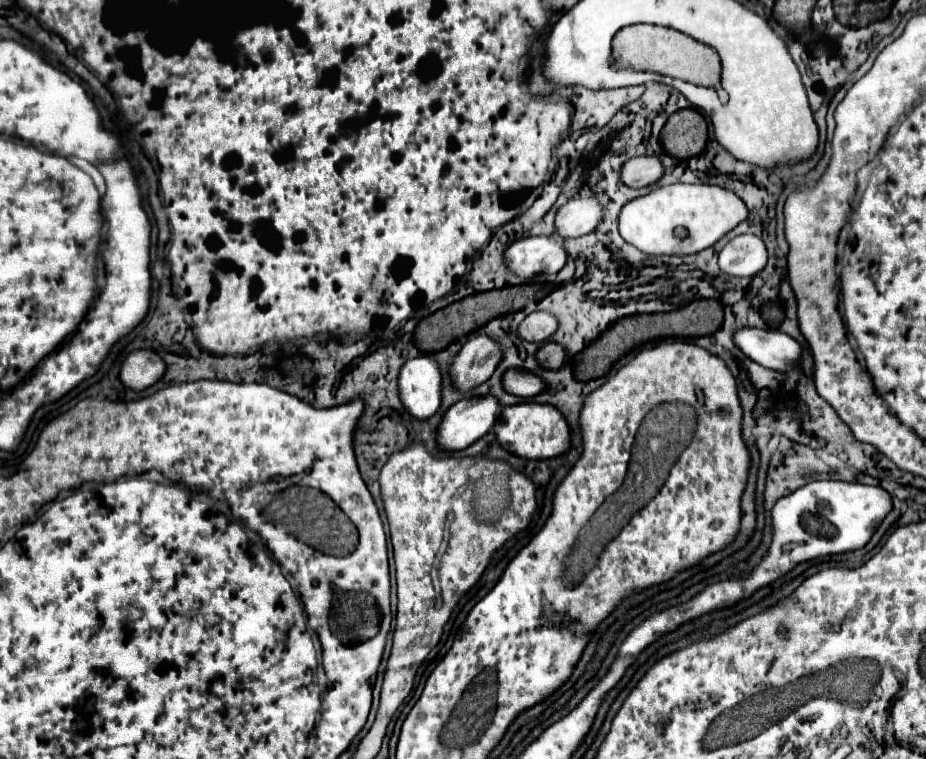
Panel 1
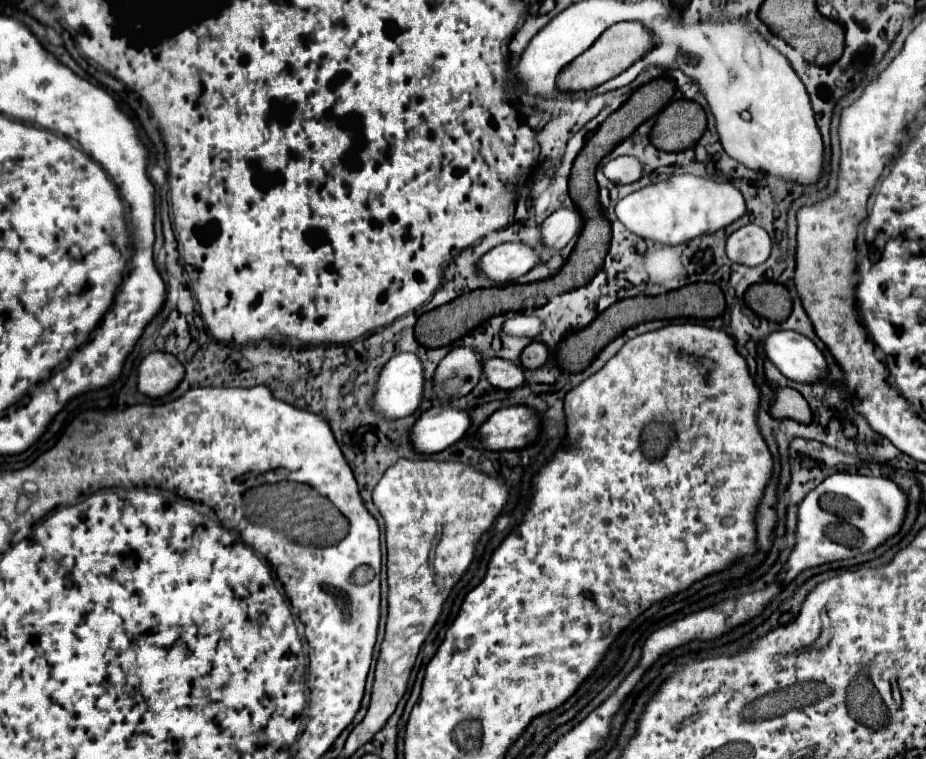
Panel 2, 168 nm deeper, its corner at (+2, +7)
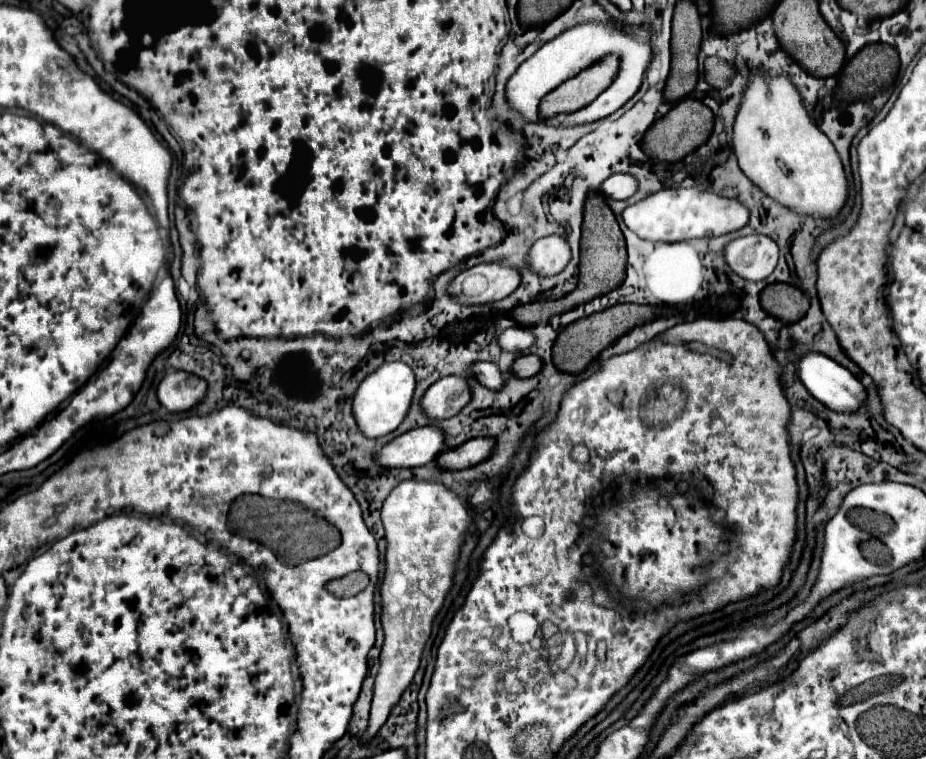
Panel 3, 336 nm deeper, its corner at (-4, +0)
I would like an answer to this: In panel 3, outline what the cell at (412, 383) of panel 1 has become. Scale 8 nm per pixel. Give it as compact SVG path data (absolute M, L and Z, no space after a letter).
M403 361L383 363L371 375L367 375L353 395L353 413L361 433L369 439L377 439L395 431L409 411L413 389L415 389L415 375L411 367L405 365Z

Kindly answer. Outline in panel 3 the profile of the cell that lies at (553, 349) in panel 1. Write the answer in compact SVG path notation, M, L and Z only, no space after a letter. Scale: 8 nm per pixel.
M521 355L515 359L513 367L511 367L513 375L517 375L519 379L525 379L525 377L533 377L541 371L541 359L537 355Z

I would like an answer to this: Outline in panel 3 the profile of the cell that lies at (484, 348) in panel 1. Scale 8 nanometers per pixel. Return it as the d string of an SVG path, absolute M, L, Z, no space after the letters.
M443 377L425 391L421 407L427 417L439 421L457 415L469 399L471 391L463 377Z

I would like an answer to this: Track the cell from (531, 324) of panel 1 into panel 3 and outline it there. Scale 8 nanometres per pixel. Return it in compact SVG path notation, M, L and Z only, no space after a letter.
M509 327L509 329L501 331L497 341L499 341L499 347L503 351L521 353L521 351L529 349L535 343L535 337L527 327Z

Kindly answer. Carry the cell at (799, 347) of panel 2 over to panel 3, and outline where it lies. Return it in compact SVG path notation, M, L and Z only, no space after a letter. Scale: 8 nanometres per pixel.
M807 353L799 361L799 377L817 401L827 405L829 409L835 409L837 413L855 413L865 405L867 389L863 387L863 383L857 377L853 377L845 367L841 367L829 357L823 357L821 353Z

